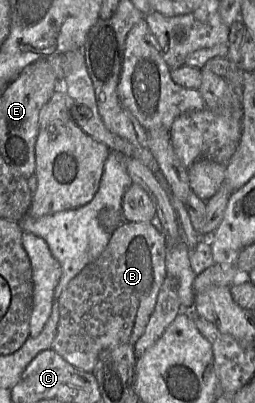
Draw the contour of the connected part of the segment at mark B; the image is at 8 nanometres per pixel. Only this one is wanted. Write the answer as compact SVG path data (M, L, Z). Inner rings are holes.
M125 222L120 225L112 234L109 242L101 255L92 263L88 264L76 277L74 277L62 292L59 298L59 321L55 338L52 343L52 350L57 352L63 359L76 368L86 372L92 372L98 358L98 354L103 349L113 349L122 344L134 346L136 341L143 334L149 318L155 308L159 290L167 276L166 265L166 235L157 230L150 222Z

